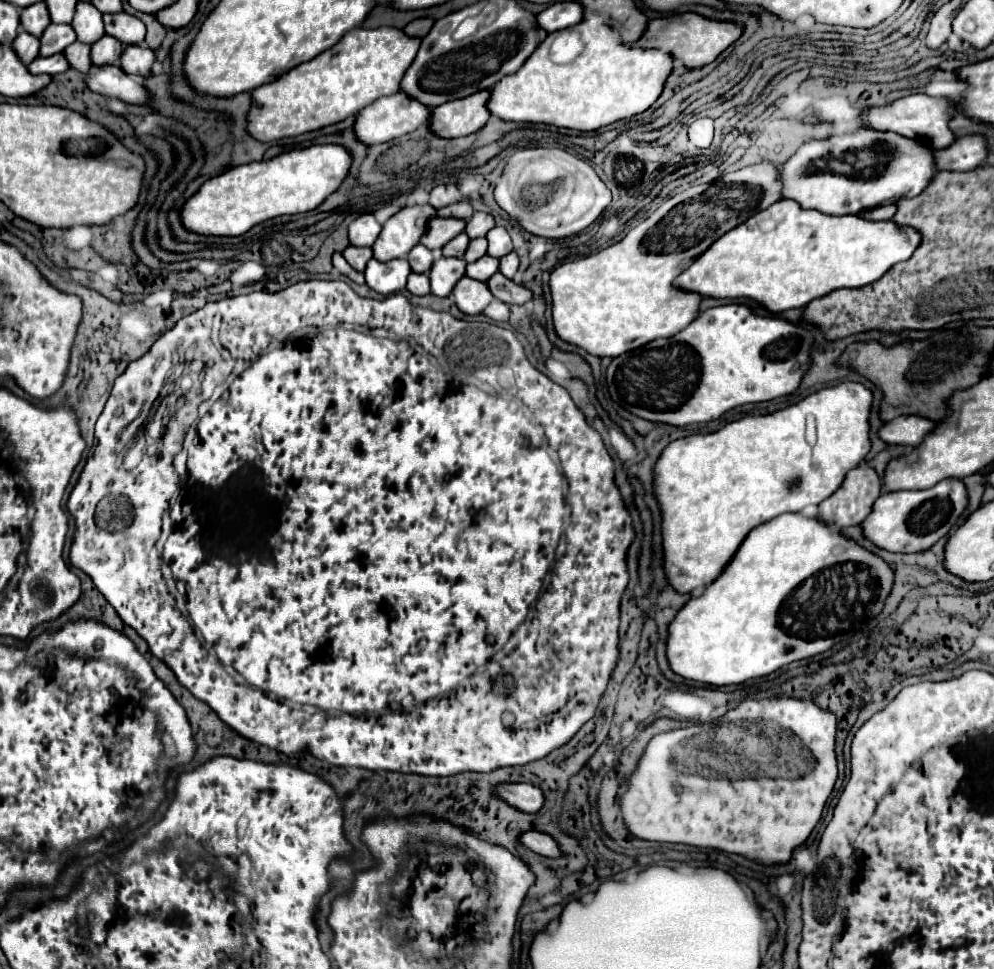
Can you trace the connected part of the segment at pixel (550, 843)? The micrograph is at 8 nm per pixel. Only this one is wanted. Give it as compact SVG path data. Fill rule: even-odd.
M527 831L521 835L521 843L529 849L533 849L535 853L539 855L545 855L545 857L559 857L559 855L565 855L561 851L561 845L547 833L541 833L541 831Z

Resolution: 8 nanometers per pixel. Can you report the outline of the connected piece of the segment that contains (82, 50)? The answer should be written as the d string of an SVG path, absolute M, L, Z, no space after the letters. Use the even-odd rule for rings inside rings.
M79 41L71 43L71 45L63 51L63 55L65 55L67 61L69 61L69 65L71 65L75 71L83 73L83 75L87 75L87 73L91 71L91 57L89 57L89 53L91 53L91 45L85 45L85 43L79 43Z

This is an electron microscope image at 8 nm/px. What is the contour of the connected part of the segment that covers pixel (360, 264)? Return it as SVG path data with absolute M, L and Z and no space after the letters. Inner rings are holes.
M349 245L349 247L343 251L343 257L347 259L347 263L349 263L353 269L365 271L367 261L373 257L373 249L371 249L371 247L353 247L353 245Z

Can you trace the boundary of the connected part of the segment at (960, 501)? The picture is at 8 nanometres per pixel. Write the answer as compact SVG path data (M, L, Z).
M943 479L923 491L889 491L879 495L871 515L861 523L867 539L877 547L897 553L917 553L933 547L941 537L949 535L969 505L967 487L959 479Z

